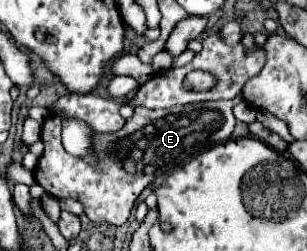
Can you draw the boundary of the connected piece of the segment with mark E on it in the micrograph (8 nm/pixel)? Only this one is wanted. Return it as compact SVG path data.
M238 95L234 101L204 101L190 105L176 105L172 109L146 109L134 105L134 115L126 119L124 127L114 133L92 133L92 153L98 157L96 165L68 155L62 145L62 119L58 115L46 117L42 125L44 153L38 159L34 171L36 181L56 199L76 199L84 205L84 213L94 223L122 225L130 217L138 195L158 177L162 171L178 167L188 157L196 157L230 139L234 131L232 107L242 101Z

